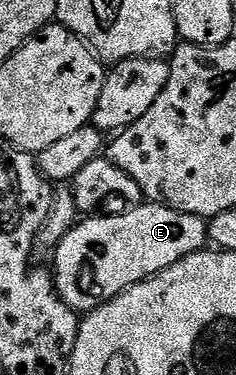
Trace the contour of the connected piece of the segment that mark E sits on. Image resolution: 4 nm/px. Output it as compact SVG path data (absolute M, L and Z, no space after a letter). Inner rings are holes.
M141 202L129 207L121 216L92 214L75 223L56 247L54 257L54 283L60 299L77 314L93 312L99 304L112 300L130 286L156 276L162 270L174 266L182 258L201 251L209 243L205 217L181 212L179 207L167 208L164 204Z

